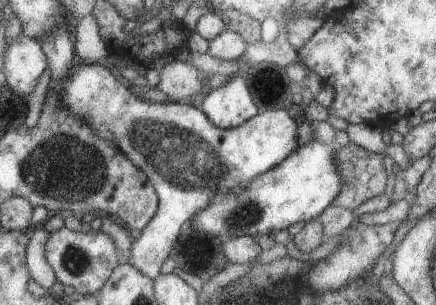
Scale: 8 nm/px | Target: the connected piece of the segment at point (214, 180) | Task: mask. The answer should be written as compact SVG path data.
M80 62L72 67L70 77L58 85L58 93L62 95L62 107L70 113L76 113L83 118L83 122L90 123L94 133L98 133L102 139L114 143L136 165L140 167L150 183L157 191L160 199L160 207L157 216L140 233L140 237L132 243L132 255L127 264L134 265L140 273L156 280L161 275L161 267L164 261L170 257L170 251L174 247L174 241L180 233L180 227L188 224L194 215L198 215L202 209L206 209L216 195L230 193L234 189L242 189L250 185L250 181L256 177L262 177L262 173L274 169L282 164L298 147L297 123L286 109L268 109L260 112L249 121L238 127L221 129L209 121L209 117L197 106L192 104L174 103L150 103L146 99L140 99L134 91L130 91L126 85L122 85L112 75L105 64L84 64Z

